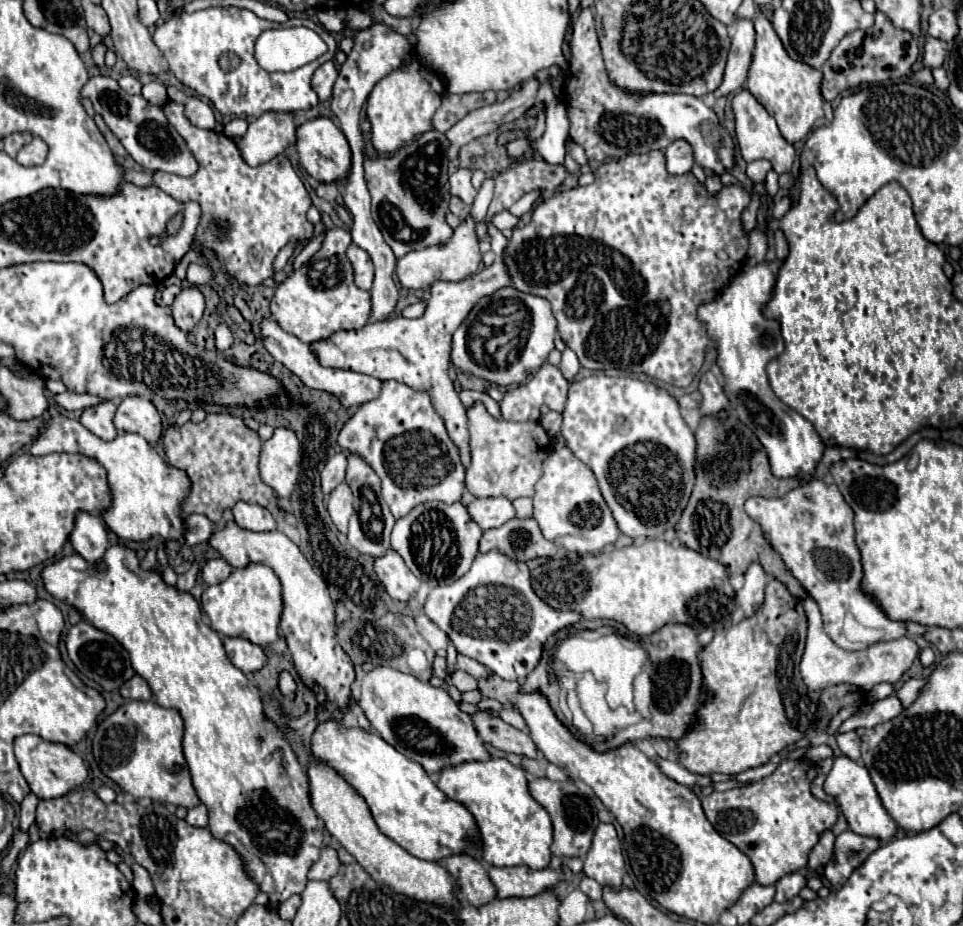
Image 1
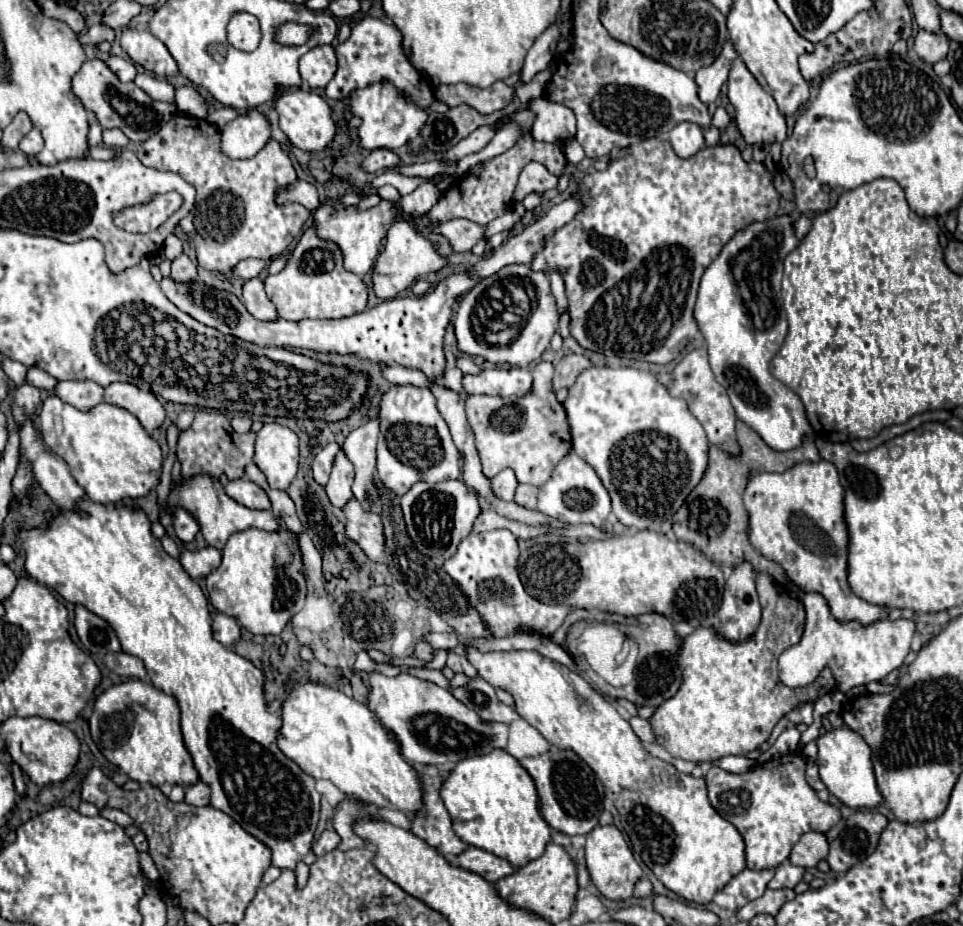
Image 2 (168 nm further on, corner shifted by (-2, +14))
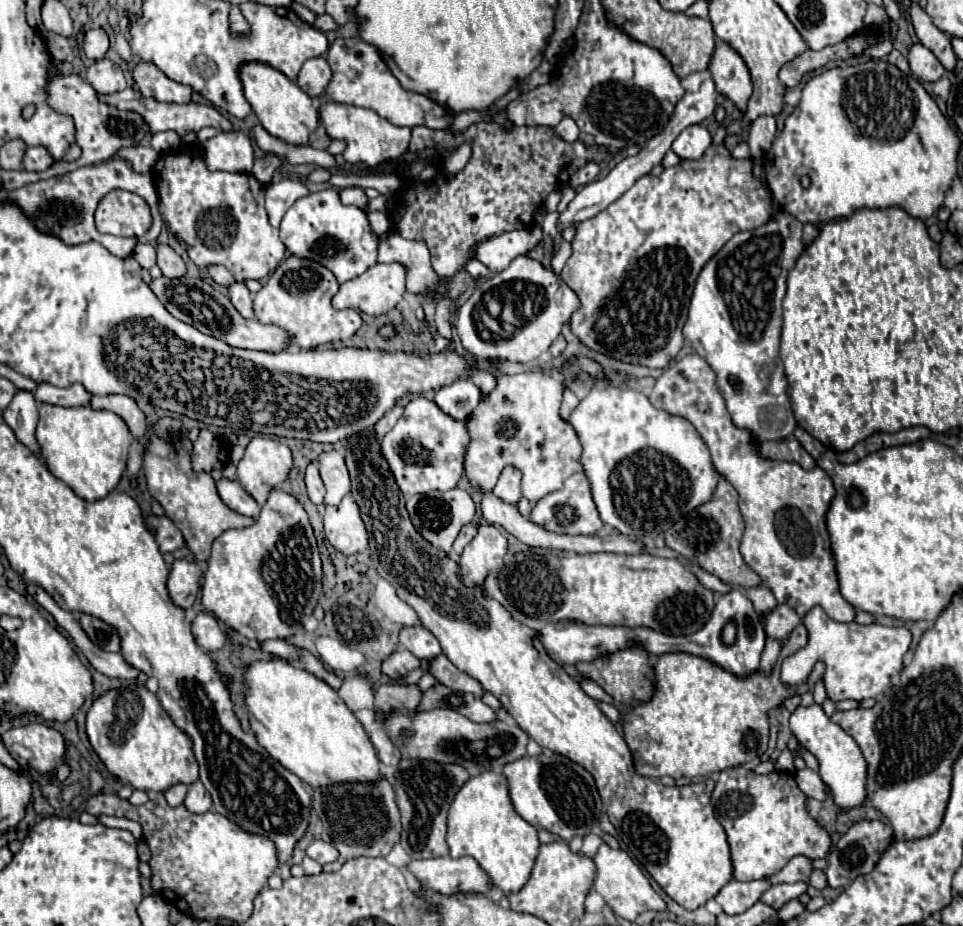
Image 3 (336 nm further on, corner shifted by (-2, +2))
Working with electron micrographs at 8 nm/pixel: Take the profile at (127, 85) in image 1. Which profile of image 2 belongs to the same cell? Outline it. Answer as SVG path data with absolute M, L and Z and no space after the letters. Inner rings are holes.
M110 55L108 61L106 61L106 65L110 67L110 71L112 71L122 83L128 83L128 81L132 81L132 79L136 77L136 69L134 69L134 65L132 65L130 61L122 59L122 57Z

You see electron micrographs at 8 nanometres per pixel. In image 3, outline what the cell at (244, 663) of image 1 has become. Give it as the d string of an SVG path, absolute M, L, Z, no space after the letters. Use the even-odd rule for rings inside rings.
M200 613L194 621L192 621L192 633L196 643L206 651L218 651L226 645L226 633L220 629L220 625L216 623L216 617L210 613Z

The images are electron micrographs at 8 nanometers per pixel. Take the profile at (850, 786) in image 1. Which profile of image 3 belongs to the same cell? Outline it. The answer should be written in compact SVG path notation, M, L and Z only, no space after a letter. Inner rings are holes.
M820 705L810 707L798 707L790 715L790 729L800 741L800 745L810 751L818 759L820 777L832 791L832 799L840 811L850 811L856 807L862 807L866 803L866 759L862 757L862 751L858 749L858 743L842 731L836 723L832 723Z

